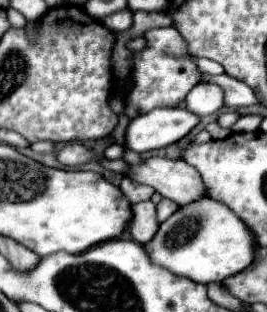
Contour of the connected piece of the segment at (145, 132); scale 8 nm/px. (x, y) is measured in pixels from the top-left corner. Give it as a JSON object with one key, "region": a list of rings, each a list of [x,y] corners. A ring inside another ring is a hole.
{"region":[[[155,108],[131,120],[127,128],[127,148],[149,152],[165,148],[185,138],[199,122],[199,116],[187,108]]]}

